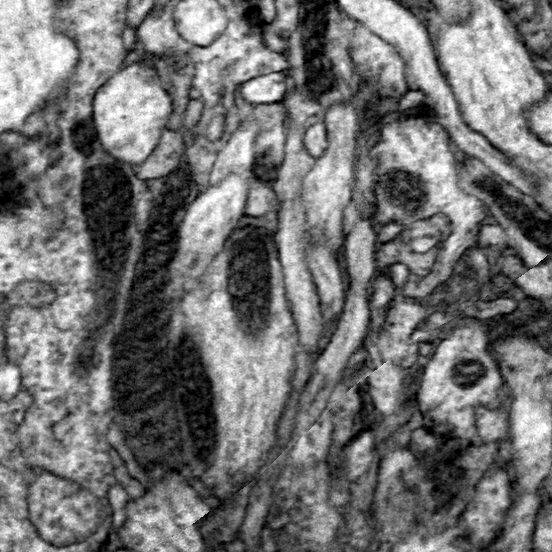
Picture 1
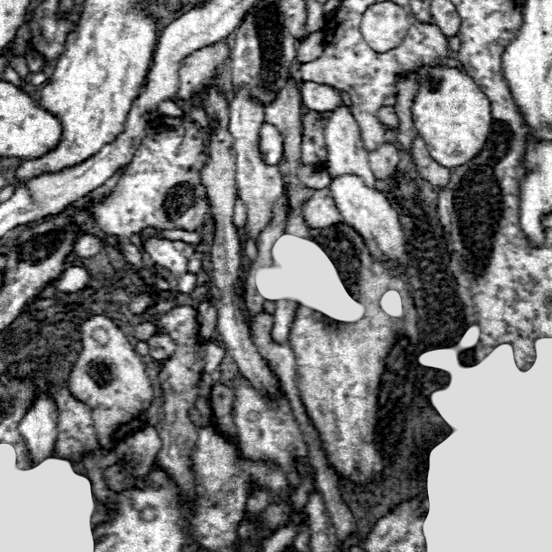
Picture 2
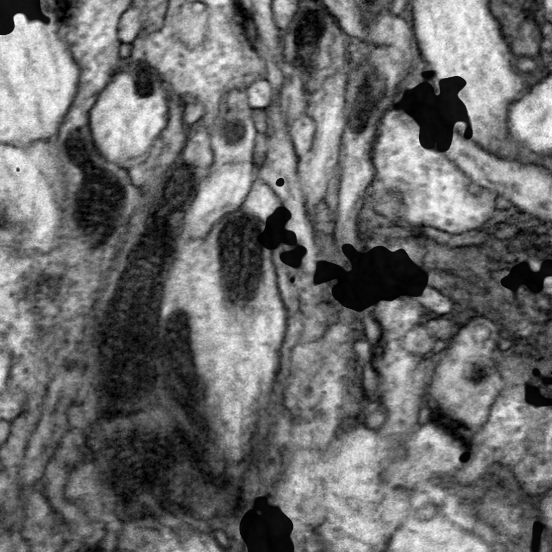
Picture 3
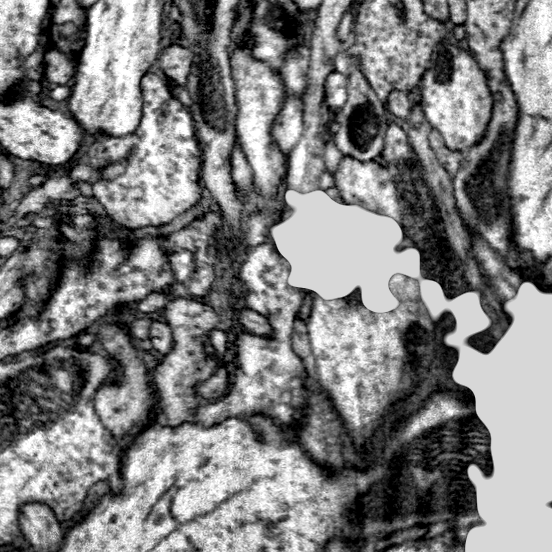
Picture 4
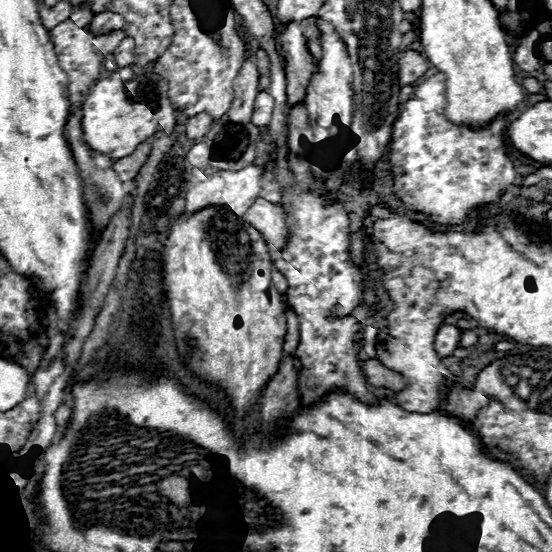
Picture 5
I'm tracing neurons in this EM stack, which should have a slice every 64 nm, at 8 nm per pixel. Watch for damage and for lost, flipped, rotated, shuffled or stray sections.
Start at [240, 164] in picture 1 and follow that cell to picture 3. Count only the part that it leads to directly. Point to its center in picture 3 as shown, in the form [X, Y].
[233, 134]

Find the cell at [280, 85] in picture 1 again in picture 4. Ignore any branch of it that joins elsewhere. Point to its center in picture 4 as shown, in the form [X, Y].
[337, 85]

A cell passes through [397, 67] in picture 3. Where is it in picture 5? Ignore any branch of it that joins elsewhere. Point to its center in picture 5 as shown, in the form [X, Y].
[411, 65]

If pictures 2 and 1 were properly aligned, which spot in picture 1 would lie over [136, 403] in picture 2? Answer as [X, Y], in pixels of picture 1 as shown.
[433, 406]

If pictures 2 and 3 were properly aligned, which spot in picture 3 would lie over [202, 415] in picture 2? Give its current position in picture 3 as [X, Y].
[371, 414]

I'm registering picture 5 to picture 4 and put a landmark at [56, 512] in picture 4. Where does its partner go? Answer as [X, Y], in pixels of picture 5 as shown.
[551, 478]

